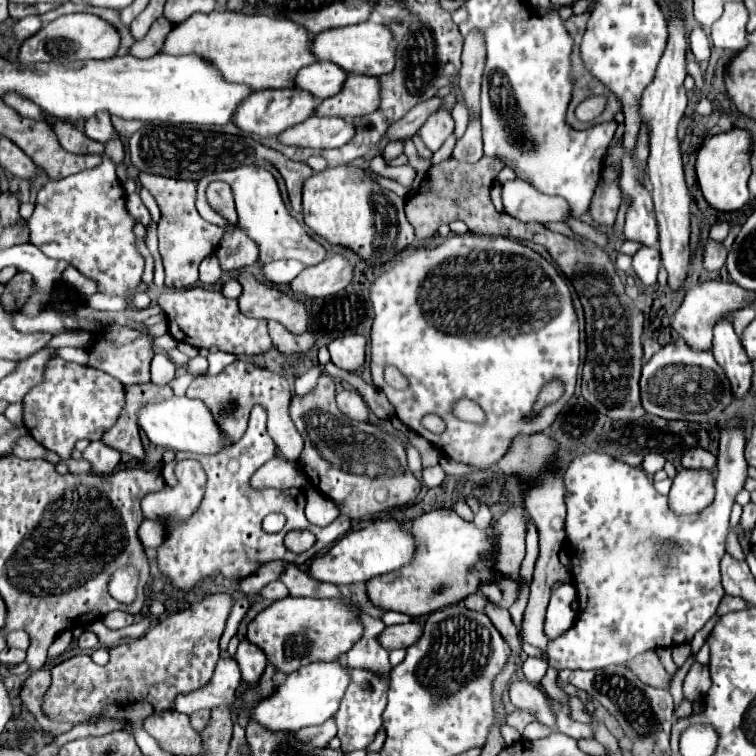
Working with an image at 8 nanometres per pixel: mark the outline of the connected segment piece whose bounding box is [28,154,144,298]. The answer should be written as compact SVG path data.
M102 154L100 166L92 170L82 170L76 176L68 176L64 180L48 182L36 198L36 208L32 218L28 220L30 226L30 242L38 246L46 256L66 260L84 276L98 280L100 290L110 296L130 296L138 284L144 270L144 260L136 252L136 236L132 234L134 220L126 212L126 194L122 182L116 178L116 164L108 154Z

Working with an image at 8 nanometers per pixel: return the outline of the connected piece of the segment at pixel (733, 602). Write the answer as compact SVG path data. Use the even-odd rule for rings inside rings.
M724 596L724 598L722 598L722 602L720 602L720 606L718 606L716 616L720 618L720 616L724 616L724 614L728 614L728 612L734 612L734 610L744 610L746 606L748 606L748 604L746 604L742 598Z

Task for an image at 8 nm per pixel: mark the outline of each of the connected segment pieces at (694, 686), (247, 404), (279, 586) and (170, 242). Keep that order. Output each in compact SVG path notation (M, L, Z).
M692 666L688 676L684 678L684 696L694 702L698 698L702 698L708 688L710 688L710 674L708 674L708 666Z
M238 358L236 362L226 366L218 376L200 376L200 378L192 380L192 384L186 390L186 396L198 398L208 406L208 410L216 418L216 424L220 426L220 430L224 432L224 436L230 442L236 442L242 438L242 434L246 432L246 424L248 424L252 406L262 404L267 410L267 429L276 448L288 462L294 462L294 464L298 462L304 442L302 442L302 436L296 432L296 426L290 420L288 404L290 404L292 392L290 392L288 382L280 374L272 374L272 372L256 366L248 358Z
M273 581L260 592L262 598L268 598L268 600L280 600L280 598L286 598L290 592L288 588L280 581Z
M140 174L142 186L146 186L160 206L160 222L158 222L158 250L166 270L166 286L174 288L190 288L198 282L198 266L210 252L216 250L222 234L226 232L220 226L214 226L200 218L194 202L196 202L196 182L192 180L176 180L154 174Z

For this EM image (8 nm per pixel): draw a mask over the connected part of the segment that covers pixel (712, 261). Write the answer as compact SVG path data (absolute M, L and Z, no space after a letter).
M708 240L706 246L704 246L704 252L702 252L702 266L704 270L720 270L726 262L726 248L716 242L716 240Z

